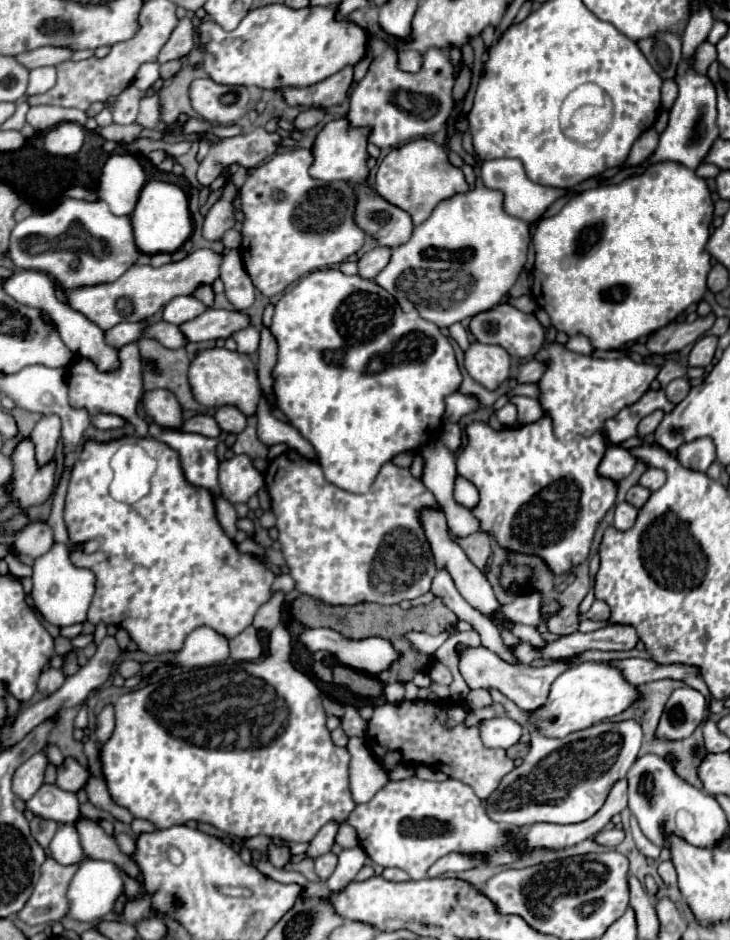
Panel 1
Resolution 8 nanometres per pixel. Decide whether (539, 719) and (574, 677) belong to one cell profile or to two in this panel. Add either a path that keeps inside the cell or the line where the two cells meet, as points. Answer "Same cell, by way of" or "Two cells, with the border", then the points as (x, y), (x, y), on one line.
Same cell, by way of (548, 714)

